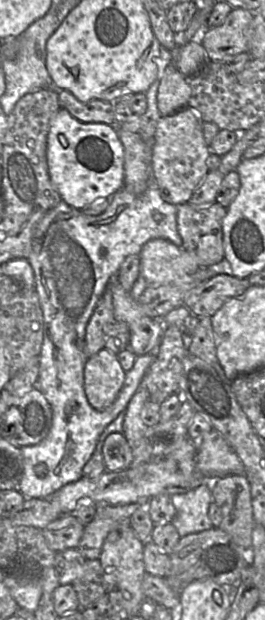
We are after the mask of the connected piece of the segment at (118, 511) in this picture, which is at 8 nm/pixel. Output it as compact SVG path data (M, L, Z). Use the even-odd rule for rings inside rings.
M97 504L96 513L85 528L78 551L88 560L99 559L107 535L118 526L131 526L131 515L139 505Z

